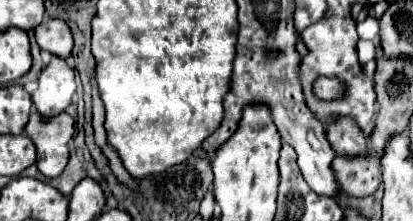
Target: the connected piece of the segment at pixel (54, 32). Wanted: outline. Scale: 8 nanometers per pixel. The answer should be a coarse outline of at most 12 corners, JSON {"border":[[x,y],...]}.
{"border":[[62,18],[36,28],[42,50],[68,58],[74,38]]}

